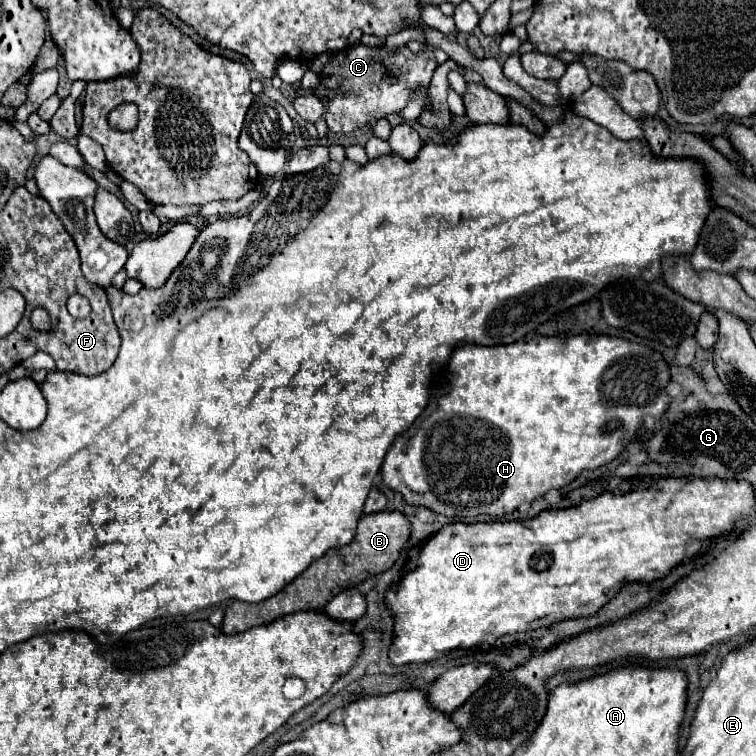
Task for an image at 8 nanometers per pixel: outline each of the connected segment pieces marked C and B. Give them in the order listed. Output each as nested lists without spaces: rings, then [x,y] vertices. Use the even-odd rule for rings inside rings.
[[[359,42],[332,55],[332,59],[320,71],[320,83],[314,87],[314,95],[328,101],[326,123],[330,131],[352,133],[372,119],[382,119],[390,113],[398,113],[418,89],[426,95],[424,109],[430,109],[432,101],[428,97],[428,87],[436,67],[438,63],[432,51],[410,53],[408,47],[398,47],[392,53],[384,50],[384,42],[377,47],[368,47]]]
[[[380,511],[380,513],[362,515],[352,543],[326,551],[324,557],[316,559],[314,565],[310,565],[300,577],[296,577],[292,583],[288,583],[274,597],[260,601],[260,603],[232,601],[224,613],[222,633],[234,635],[234,633],[242,633],[256,625],[266,625],[288,613],[322,609],[342,589],[354,585],[356,581],[364,581],[370,575],[380,575],[386,569],[390,569],[394,565],[394,561],[400,557],[400,549],[408,541],[408,527],[410,527],[408,519],[398,511]]]

